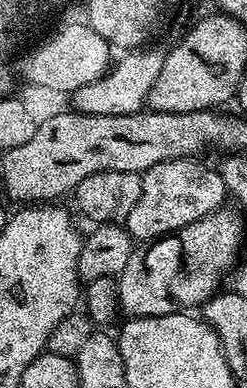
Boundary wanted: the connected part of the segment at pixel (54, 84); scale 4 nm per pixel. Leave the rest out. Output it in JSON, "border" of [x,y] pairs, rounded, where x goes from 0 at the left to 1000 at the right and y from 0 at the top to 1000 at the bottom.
{"border":[[[271,59],[219,80],[223,88],[211,82],[186,101],[162,103],[121,129],[126,147],[93,157],[93,198],[117,216],[146,219],[158,229],[194,229],[206,240],[296,245],[344,224],[344,214],[405,209],[433,191],[457,165],[457,121],[409,101],[409,90],[393,90],[393,80],[377,80],[364,64]]]}

